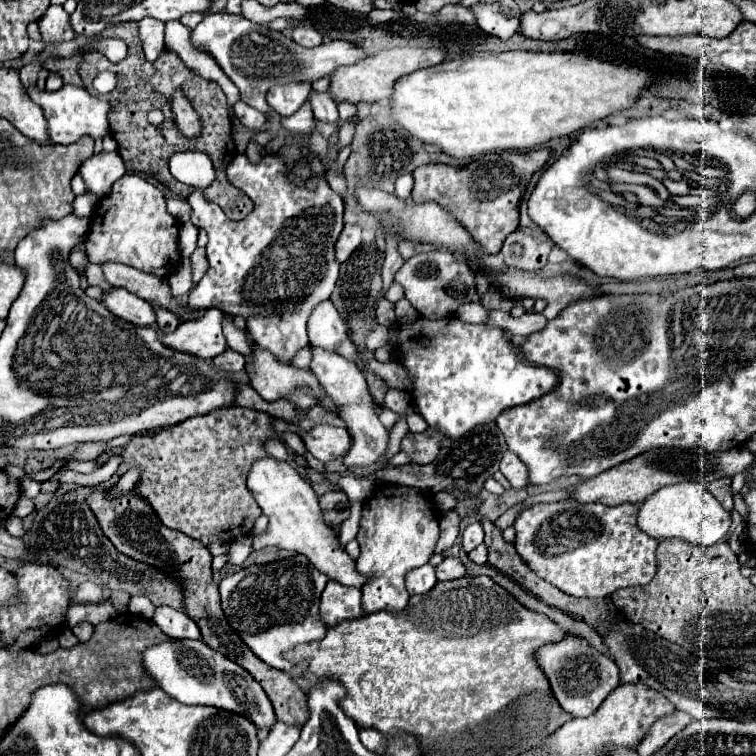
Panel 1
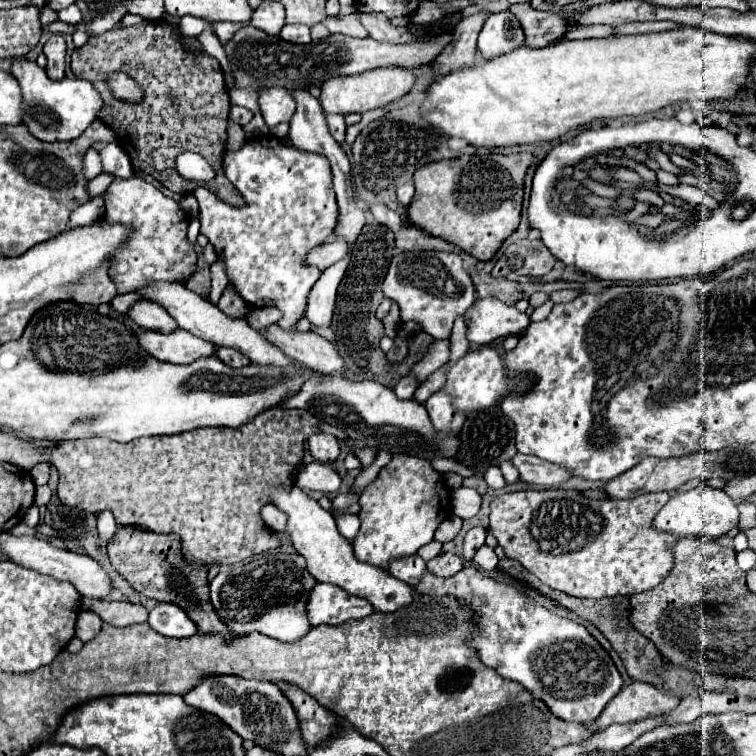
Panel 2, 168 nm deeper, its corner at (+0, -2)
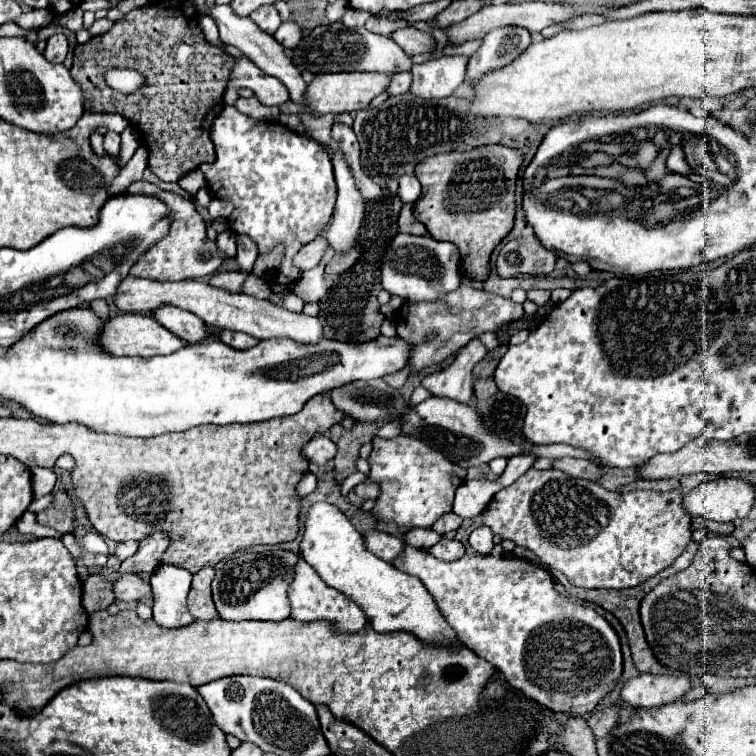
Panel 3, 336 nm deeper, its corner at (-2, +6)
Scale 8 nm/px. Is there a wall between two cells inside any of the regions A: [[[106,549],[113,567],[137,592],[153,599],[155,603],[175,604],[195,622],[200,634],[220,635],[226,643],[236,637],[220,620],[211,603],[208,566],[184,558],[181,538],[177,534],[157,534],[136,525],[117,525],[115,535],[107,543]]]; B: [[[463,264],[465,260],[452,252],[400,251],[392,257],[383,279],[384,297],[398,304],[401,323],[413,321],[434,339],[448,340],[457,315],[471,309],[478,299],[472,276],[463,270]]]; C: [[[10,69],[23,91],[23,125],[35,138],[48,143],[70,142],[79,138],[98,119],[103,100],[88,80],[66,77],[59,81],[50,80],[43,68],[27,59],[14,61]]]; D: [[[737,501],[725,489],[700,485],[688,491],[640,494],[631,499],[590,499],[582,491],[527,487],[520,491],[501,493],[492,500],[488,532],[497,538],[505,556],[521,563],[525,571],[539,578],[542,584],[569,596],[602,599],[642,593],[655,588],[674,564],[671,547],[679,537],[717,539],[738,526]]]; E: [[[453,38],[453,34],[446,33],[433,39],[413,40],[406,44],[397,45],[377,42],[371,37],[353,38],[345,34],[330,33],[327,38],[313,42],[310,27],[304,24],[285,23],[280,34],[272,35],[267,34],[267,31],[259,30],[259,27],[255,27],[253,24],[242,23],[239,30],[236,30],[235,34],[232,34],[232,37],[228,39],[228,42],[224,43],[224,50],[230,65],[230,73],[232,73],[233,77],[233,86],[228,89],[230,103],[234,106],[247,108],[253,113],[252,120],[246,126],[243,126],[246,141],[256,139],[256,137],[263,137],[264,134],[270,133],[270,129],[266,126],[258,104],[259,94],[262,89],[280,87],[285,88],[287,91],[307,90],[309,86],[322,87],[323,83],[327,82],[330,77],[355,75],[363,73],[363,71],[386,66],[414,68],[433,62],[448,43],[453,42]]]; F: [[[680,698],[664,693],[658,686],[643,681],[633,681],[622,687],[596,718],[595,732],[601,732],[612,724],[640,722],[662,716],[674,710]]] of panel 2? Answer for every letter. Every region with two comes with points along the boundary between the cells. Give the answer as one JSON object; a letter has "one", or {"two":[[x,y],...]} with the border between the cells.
{"A":"one","B":"one","C":"one","D":{"two":[[671,494],[656,512],[651,523],[663,532],[674,533],[680,536]]},"E":{"two":[[277,35],[294,43],[306,44],[311,42]]},"F":"one"}

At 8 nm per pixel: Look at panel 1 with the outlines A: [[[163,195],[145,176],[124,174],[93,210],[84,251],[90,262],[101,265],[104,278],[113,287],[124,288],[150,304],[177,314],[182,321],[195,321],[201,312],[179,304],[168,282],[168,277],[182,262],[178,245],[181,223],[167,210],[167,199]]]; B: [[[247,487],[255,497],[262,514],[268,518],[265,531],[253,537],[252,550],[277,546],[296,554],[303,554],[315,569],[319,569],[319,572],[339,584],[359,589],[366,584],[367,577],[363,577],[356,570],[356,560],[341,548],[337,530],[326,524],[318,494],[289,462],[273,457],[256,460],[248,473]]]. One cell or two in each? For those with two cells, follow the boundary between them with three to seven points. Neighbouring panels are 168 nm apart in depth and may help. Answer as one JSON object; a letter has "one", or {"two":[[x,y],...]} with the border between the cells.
{"A":{"two":[[101,265],[107,261],[125,263],[137,269],[167,278]]},"B":"one"}

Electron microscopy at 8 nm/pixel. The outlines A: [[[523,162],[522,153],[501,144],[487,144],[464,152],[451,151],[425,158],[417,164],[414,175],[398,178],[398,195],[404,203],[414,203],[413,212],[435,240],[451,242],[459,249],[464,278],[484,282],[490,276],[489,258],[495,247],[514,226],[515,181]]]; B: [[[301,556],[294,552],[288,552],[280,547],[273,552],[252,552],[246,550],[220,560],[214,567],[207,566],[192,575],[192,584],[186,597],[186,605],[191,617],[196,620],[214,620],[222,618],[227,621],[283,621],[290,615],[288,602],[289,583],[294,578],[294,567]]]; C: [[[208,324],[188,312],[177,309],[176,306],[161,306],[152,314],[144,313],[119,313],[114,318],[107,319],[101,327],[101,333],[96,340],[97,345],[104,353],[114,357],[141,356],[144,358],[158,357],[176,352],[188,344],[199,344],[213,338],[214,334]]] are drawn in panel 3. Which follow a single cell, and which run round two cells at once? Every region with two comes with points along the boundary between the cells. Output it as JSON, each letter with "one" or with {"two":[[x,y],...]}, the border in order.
{"A":{"two":[[414,174],[421,186],[420,194],[414,203]]},"B":{"two":[[214,567],[211,581],[211,598],[218,617]]},"C":{"two":[[150,314],[168,329],[186,344]]}}

